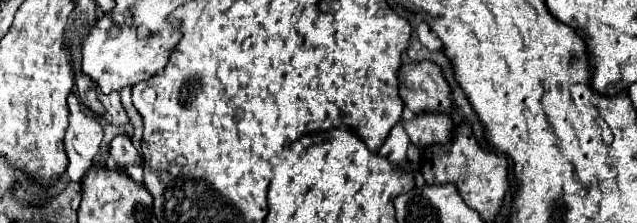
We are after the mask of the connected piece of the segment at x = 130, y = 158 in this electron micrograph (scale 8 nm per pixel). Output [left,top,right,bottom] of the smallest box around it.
[111,135,143,169]

